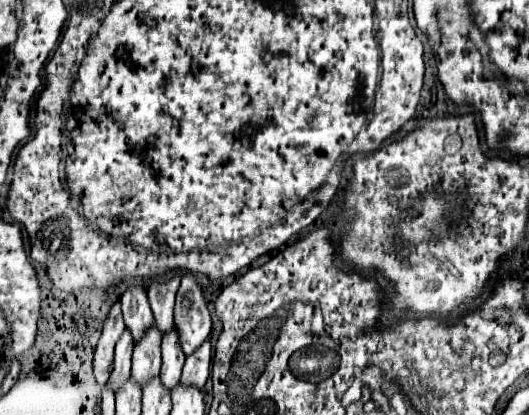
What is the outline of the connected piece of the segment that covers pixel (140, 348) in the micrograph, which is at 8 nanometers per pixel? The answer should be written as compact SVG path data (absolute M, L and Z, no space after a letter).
M153 323L145 331L145 337L141 337L141 341L135 343L131 375L139 385L147 383L155 375L159 375L159 369L161 369L161 337L163 337L163 333Z

